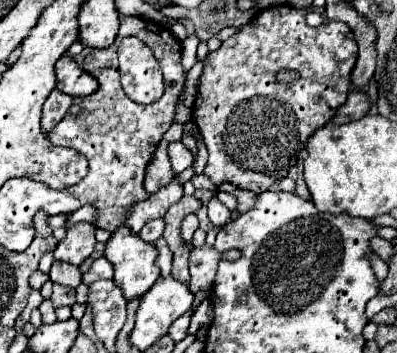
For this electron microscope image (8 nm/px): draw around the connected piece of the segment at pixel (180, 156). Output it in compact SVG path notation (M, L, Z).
M174 141L168 145L168 155L172 161L172 169L176 173L182 173L186 167L192 165L192 153L188 147L184 147L182 141Z

